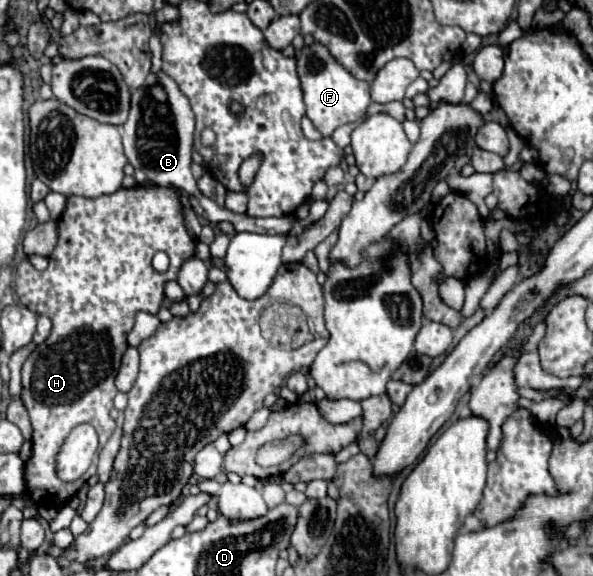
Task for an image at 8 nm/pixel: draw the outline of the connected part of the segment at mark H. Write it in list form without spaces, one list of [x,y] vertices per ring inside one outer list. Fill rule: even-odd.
[[[132,187],[118,189],[112,195],[102,195],[96,199],[70,197],[68,205],[58,221],[58,245],[48,257],[48,267],[44,271],[34,269],[34,265],[24,259],[16,271],[16,293],[20,303],[32,309],[34,313],[46,315],[52,319],[52,333],[48,339],[34,347],[30,357],[22,367],[22,401],[30,413],[32,421],[32,455],[24,465],[26,493],[36,507],[64,507],[80,487],[96,473],[96,457],[92,467],[72,483],[64,483],[54,473],[54,457],[64,441],[64,437],[80,423],[94,425],[100,447],[116,429],[116,421],[110,417],[114,407],[114,377],[120,367],[120,359],[128,349],[126,335],[134,325],[134,315],[138,311],[156,313],[164,299],[164,283],[174,279],[178,267],[184,259],[194,255],[194,239],[186,233],[182,223],[182,205],[174,189],[164,187]],[[164,251],[170,257],[170,269],[158,273],[152,267],[154,253]]]

